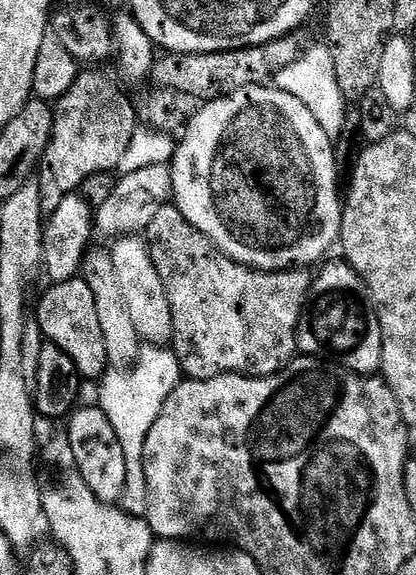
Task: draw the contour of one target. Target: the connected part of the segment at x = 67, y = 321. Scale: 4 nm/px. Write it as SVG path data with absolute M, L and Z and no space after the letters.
M75 276L70 281L51 284L51 289L41 294L42 302L38 305L38 325L42 328L45 340L51 345L60 347L76 363L79 378L97 382L108 372L110 360L104 347L104 331L100 331L100 315L96 311L96 295L92 295L92 287L81 276Z

